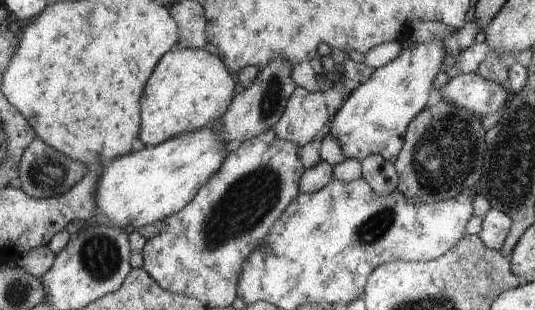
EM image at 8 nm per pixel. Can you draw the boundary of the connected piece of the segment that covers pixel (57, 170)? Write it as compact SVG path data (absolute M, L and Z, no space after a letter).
M36 138L32 144L26 148L24 158L20 165L20 189L34 199L48 199L58 197L72 189L88 172L89 168L81 161L74 161L66 154L60 153L47 142Z

